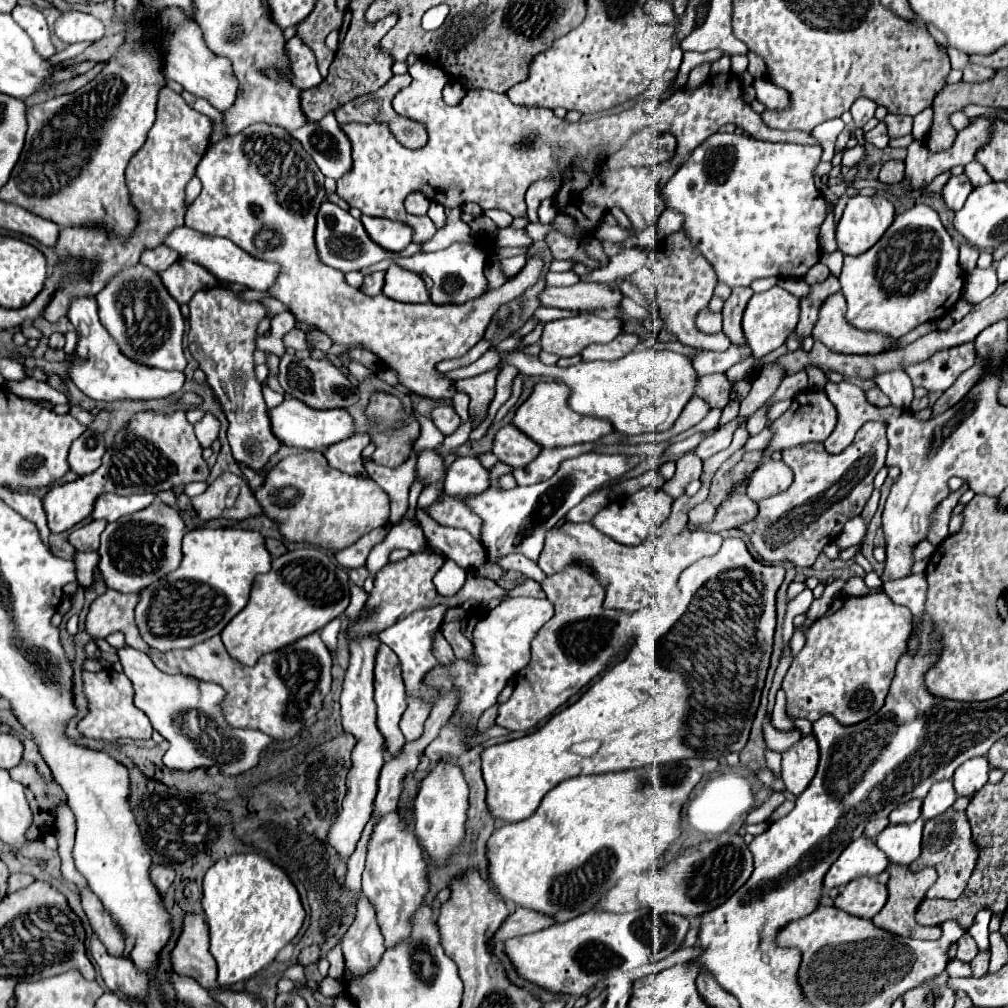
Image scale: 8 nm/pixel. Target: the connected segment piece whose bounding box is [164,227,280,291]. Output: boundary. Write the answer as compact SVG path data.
M178 227L178 229L174 229L164 239L164 243L168 247L176 249L182 259L190 259L190 261L196 261L196 263L204 265L218 279L226 279L226 281L232 281L232 283L240 283L240 285L246 285L250 289L268 291L274 285L276 277L280 275L280 265L276 265L274 261L260 261L260 259L252 257L250 253L244 253L238 245L234 245L228 239L212 237L212 235L200 233L200 231L190 229L190 227Z

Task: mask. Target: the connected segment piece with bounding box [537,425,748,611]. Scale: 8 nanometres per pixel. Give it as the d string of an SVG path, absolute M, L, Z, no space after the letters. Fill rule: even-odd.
M740 425L734 433L732 445L716 455L712 455L710 459L704 461L704 469L700 475L700 491L694 497L688 495L680 495L678 499L674 499L672 505L672 513L670 513L670 529L662 529L660 531L660 539L654 545L654 541L644 541L642 545L636 547L628 547L628 545L620 545L616 541L612 541L608 535L600 533L592 523L564 523L558 529L550 529L544 541L544 549L542 549L538 566L546 575L554 575L558 571L564 569L564 565L572 563L572 561L582 561L584 565L592 567L594 573L600 577L600 583L606 589L606 597L608 597L608 609L620 609L620 611L638 611L644 607L650 607L654 603L660 601L669 601L669 607L673 602L677 602L680 596L678 589L678 577L680 573L690 567L692 563L696 563L702 557L714 555L720 551L722 545L722 537L716 533L692 533L688 531L686 523L688 523L688 509L696 503L702 503L708 497L708 487L712 483L714 473L718 471L718 467L738 449L742 449L742 443L746 441L748 433L746 427Z

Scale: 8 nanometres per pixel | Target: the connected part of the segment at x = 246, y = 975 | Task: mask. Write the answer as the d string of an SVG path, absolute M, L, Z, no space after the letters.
M236 853L216 861L204 877L202 907L210 925L210 953L218 963L218 985L224 987L250 979L264 965L272 963L278 951L298 935L306 917L298 889L288 873L258 853Z

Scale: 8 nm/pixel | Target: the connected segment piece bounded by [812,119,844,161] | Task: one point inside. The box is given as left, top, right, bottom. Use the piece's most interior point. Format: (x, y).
(826, 133)

